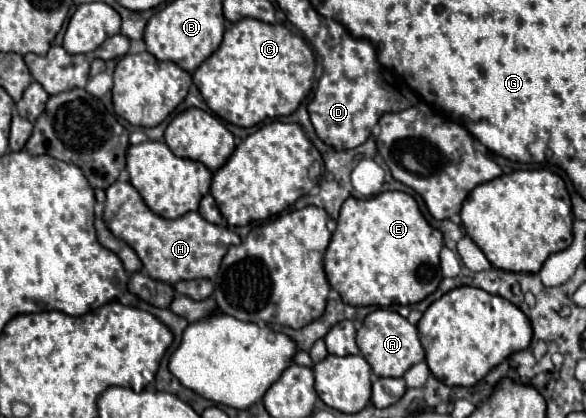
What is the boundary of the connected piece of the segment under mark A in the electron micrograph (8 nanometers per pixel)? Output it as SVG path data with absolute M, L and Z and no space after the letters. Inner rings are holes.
M390 309L372 311L356 333L360 355L368 361L374 375L378 377L402 377L412 365L424 361L424 349L420 345L416 325L408 323L402 315Z

